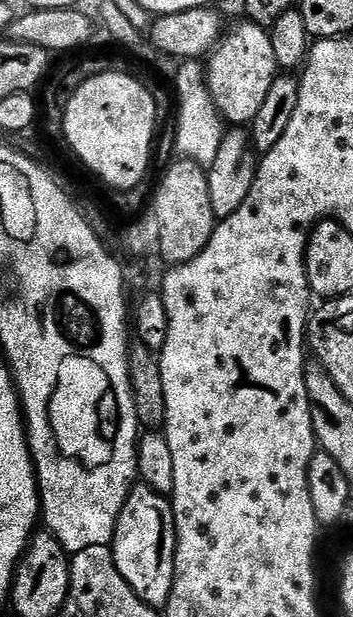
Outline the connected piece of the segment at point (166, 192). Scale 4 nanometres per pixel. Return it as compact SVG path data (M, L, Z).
M189 159L176 160L162 179L151 211L159 221L160 258L168 266L193 260L206 247L217 220L211 207L209 179L206 170Z

